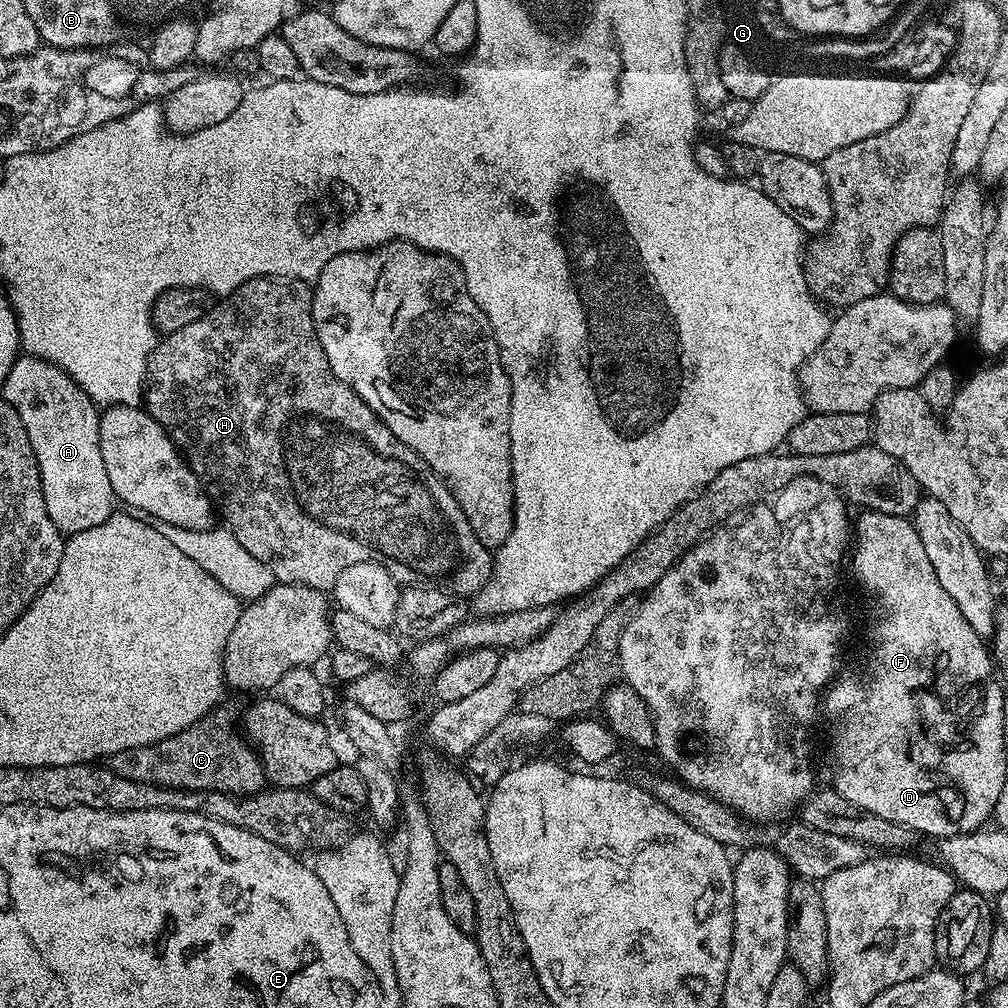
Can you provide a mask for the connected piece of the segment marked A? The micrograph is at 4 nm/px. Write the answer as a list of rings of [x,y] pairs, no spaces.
[[[24,354],[15,360],[8,375],[3,377],[2,384],[5,392],[3,395],[13,404],[27,426],[32,448],[36,451],[36,461],[40,463],[40,485],[44,491],[44,501],[48,513],[61,532],[81,532],[112,515],[114,493],[110,486],[110,474],[106,474],[106,466],[102,460],[101,413],[96,401],[81,390],[79,384],[59,363],[35,354]]]

